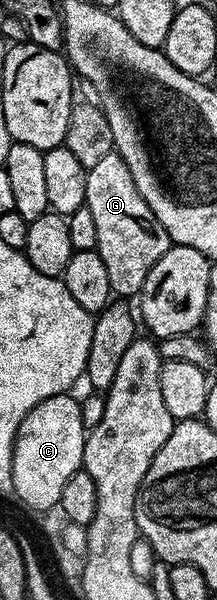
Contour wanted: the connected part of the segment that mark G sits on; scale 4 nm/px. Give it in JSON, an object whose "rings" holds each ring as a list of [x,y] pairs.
{"rings":[[[115,151],[106,154],[106,158],[101,158],[93,168],[88,169],[84,203],[90,210],[90,215],[94,217],[94,227],[98,230],[95,251],[100,253],[102,262],[106,262],[106,275],[110,278],[113,293],[120,298],[139,297],[146,282],[146,274],[150,274],[154,262],[158,262],[158,258],[166,254],[166,250],[172,247],[173,242],[166,234],[166,230],[162,230],[162,222],[154,218],[154,210],[146,206],[146,198],[138,194],[138,186],[134,186],[134,178],[130,178],[130,166],[126,166],[126,162]]]}

